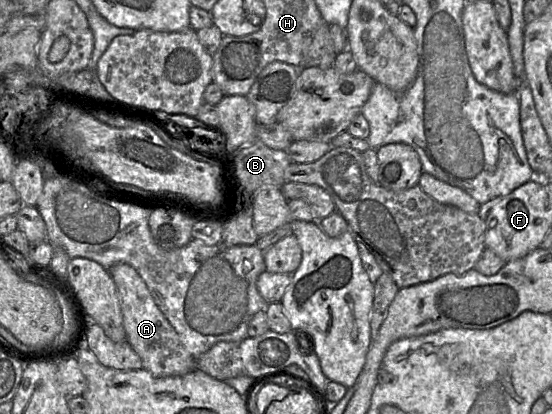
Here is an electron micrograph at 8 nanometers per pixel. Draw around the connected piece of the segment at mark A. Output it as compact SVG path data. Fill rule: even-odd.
M115 264L107 270L117 289L126 341L141 358L142 369L155 377L182 376L194 371L196 359L185 349L138 272L129 264Z

